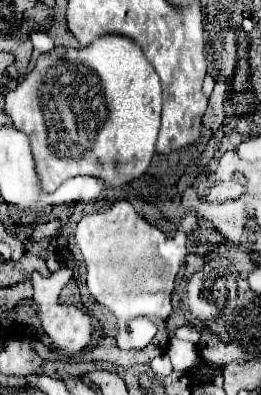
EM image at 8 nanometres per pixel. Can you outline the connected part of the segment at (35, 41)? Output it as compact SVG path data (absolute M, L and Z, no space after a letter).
M40 31L32 33L32 35L30 35L30 41L32 41L32 45L34 45L34 51L36 51L36 53L46 53L48 49L52 49L52 47L54 47L52 39L50 39L46 33L40 33Z

